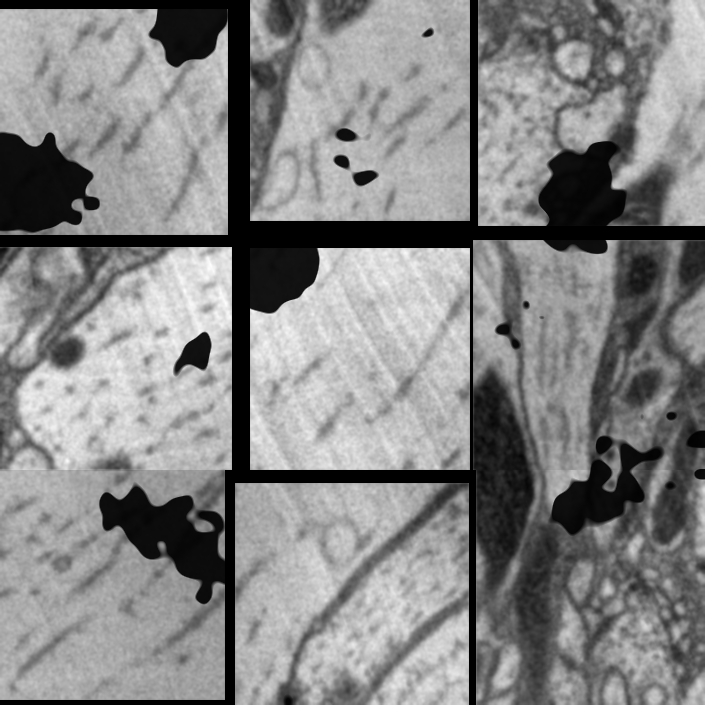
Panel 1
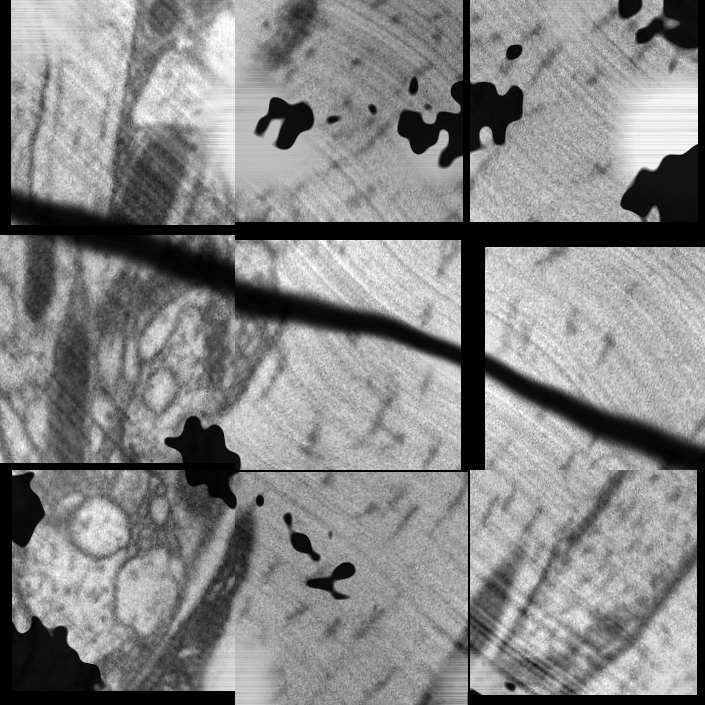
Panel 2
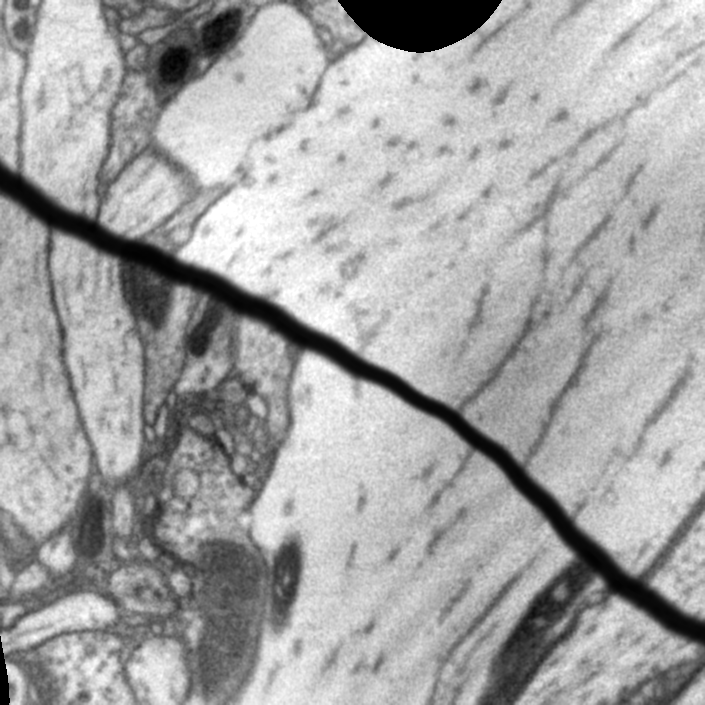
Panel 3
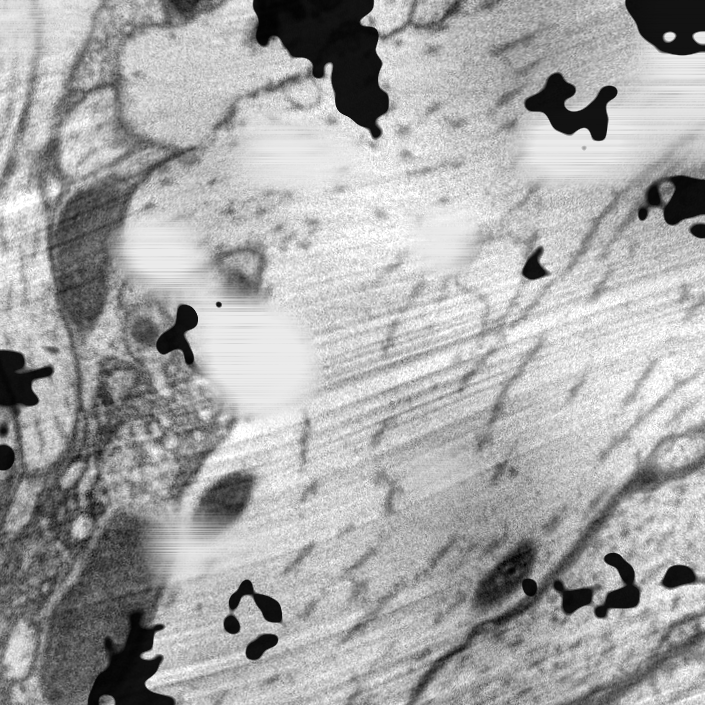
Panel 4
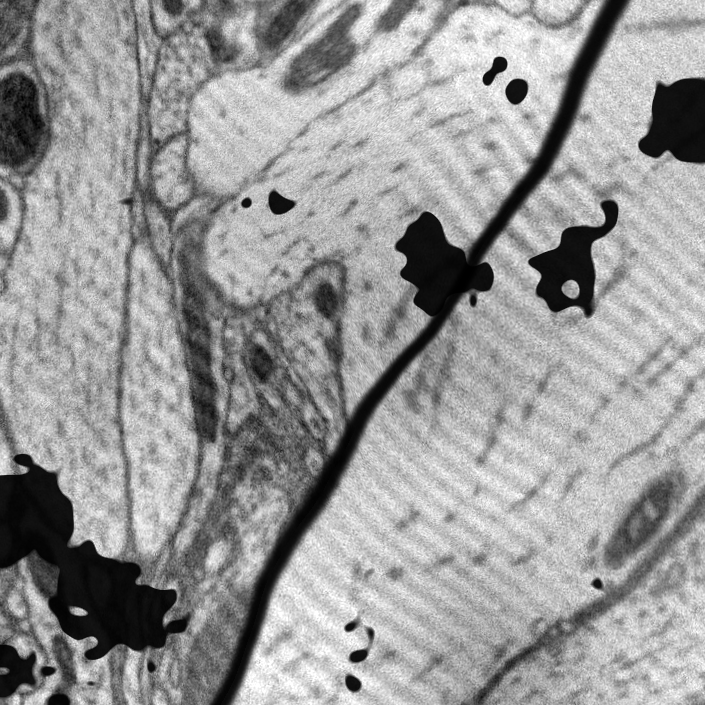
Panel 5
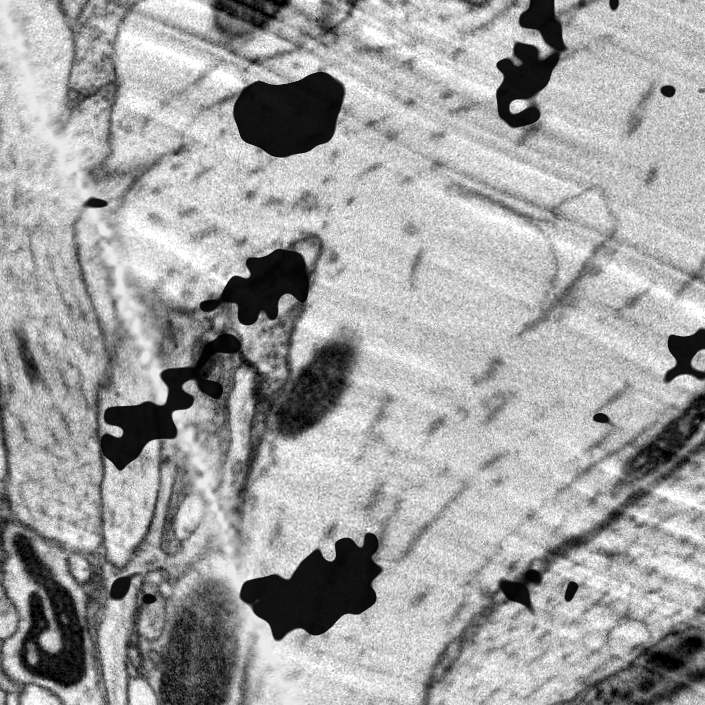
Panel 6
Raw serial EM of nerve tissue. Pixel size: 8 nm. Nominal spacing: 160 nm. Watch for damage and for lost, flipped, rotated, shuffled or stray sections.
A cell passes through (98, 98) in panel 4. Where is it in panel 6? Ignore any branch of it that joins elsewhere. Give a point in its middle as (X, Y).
(85, 143)

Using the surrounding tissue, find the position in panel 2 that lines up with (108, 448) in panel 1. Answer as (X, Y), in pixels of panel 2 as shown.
(322, 200)

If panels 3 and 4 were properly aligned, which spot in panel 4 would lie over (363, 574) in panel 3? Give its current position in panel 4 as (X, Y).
(283, 564)

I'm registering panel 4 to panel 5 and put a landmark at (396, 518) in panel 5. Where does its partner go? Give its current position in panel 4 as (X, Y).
(327, 511)

